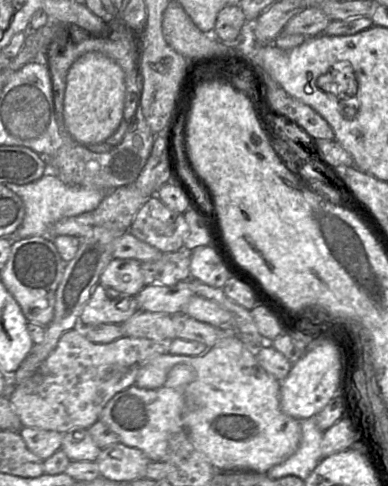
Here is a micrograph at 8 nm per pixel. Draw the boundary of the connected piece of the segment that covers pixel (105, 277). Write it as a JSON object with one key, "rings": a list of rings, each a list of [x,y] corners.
{"rings":[[[113,259],[102,272],[99,283],[112,298],[136,296],[145,286],[141,262],[136,259]]]}

